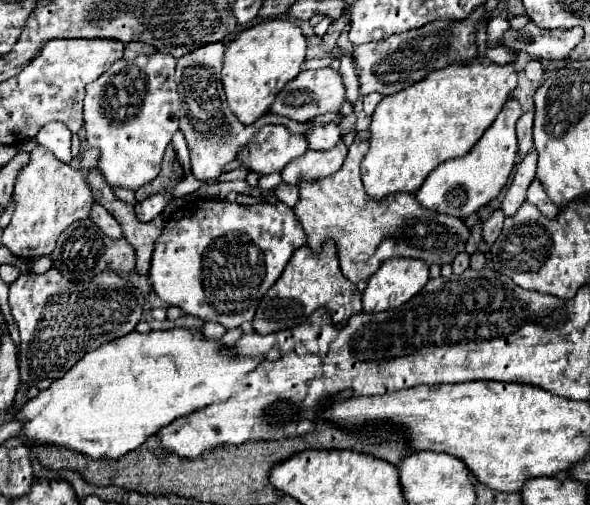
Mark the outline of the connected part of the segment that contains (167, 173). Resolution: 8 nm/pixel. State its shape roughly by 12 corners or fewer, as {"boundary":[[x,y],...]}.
{"boundary":[[174,147],[164,153],[162,173],[136,191],[136,201],[170,193],[182,181]]}

